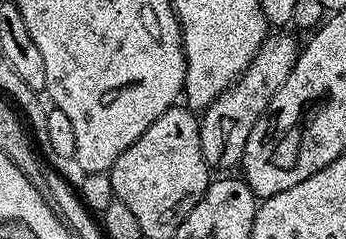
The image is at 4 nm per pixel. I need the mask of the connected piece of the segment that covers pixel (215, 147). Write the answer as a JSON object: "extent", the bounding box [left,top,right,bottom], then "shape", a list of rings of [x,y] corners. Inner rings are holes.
{"extent":[201,35,299,169],"shape":[[[266,35],[261,49],[247,66],[247,70],[232,84],[215,102],[211,102],[204,109],[201,121],[201,149],[203,158],[208,162],[210,169],[234,168],[240,165],[243,150],[247,146],[247,138],[251,138],[251,130],[255,122],[267,110],[271,98],[275,98],[277,91],[287,82],[299,55],[299,44],[289,36]]]}

